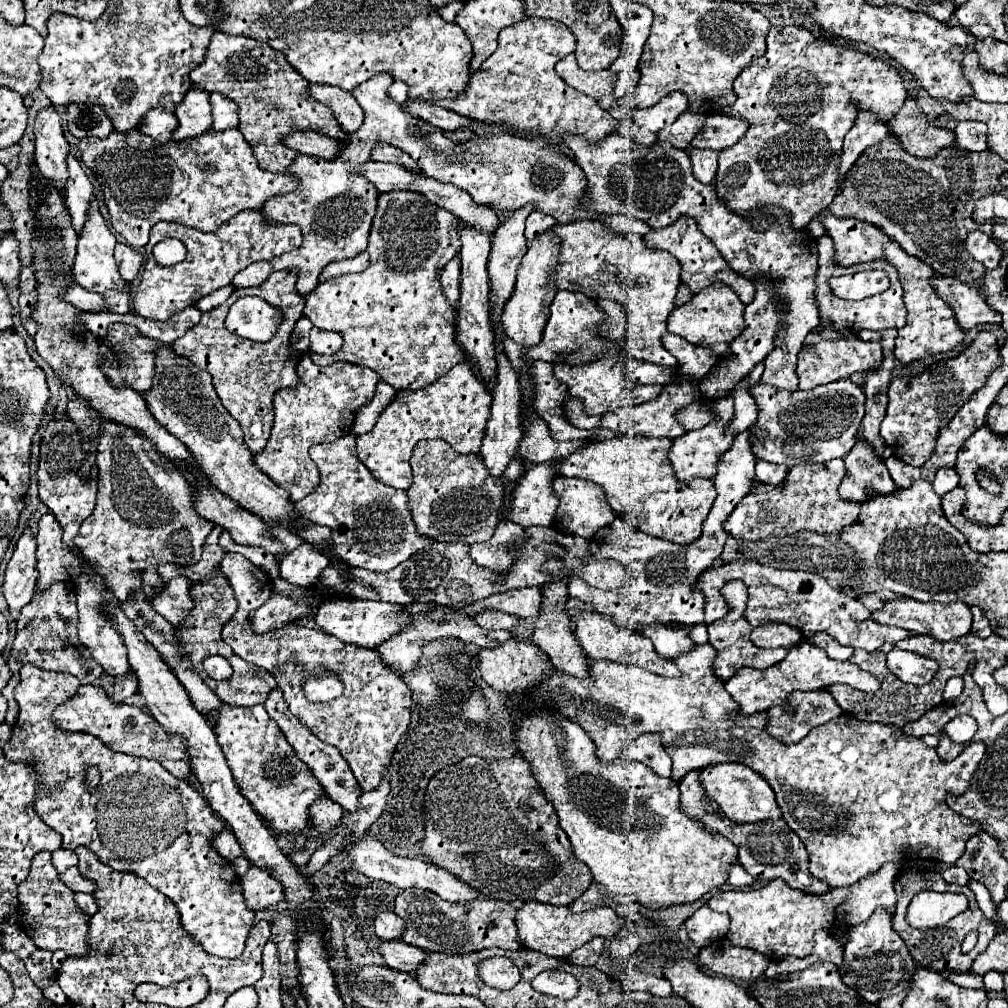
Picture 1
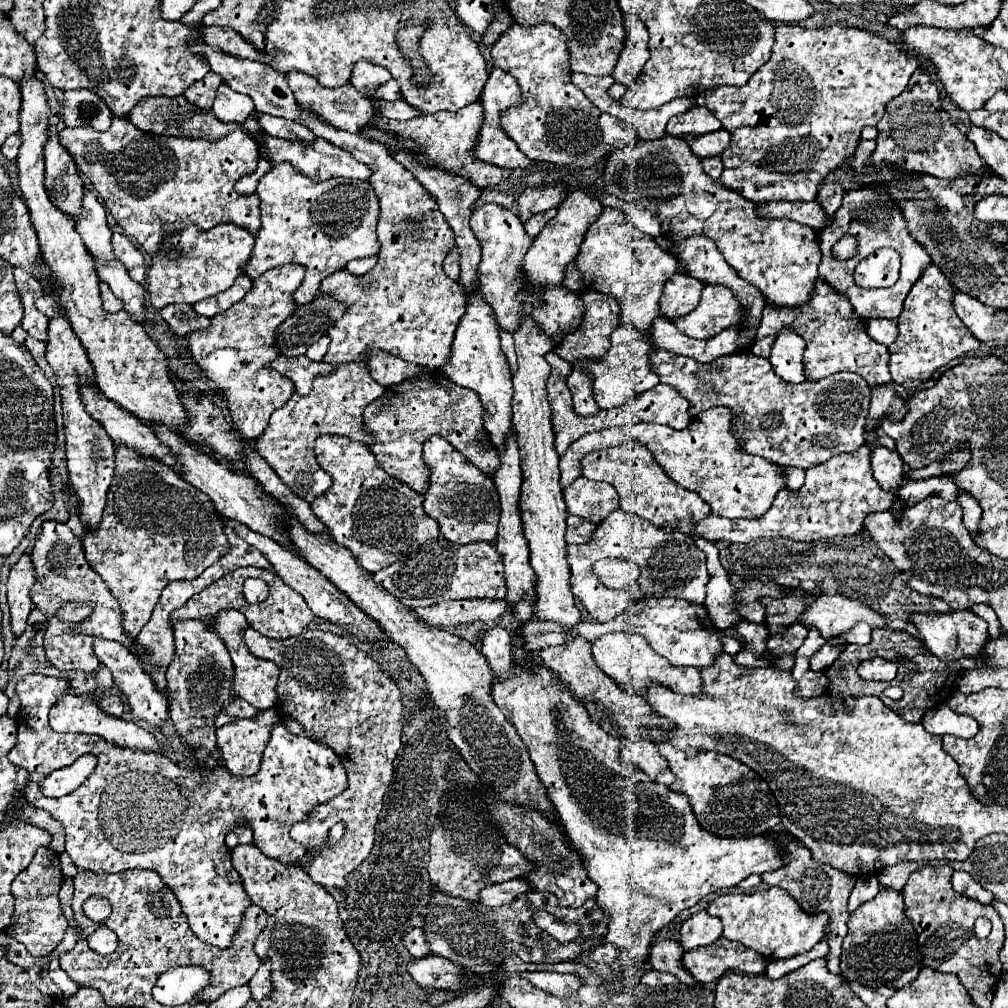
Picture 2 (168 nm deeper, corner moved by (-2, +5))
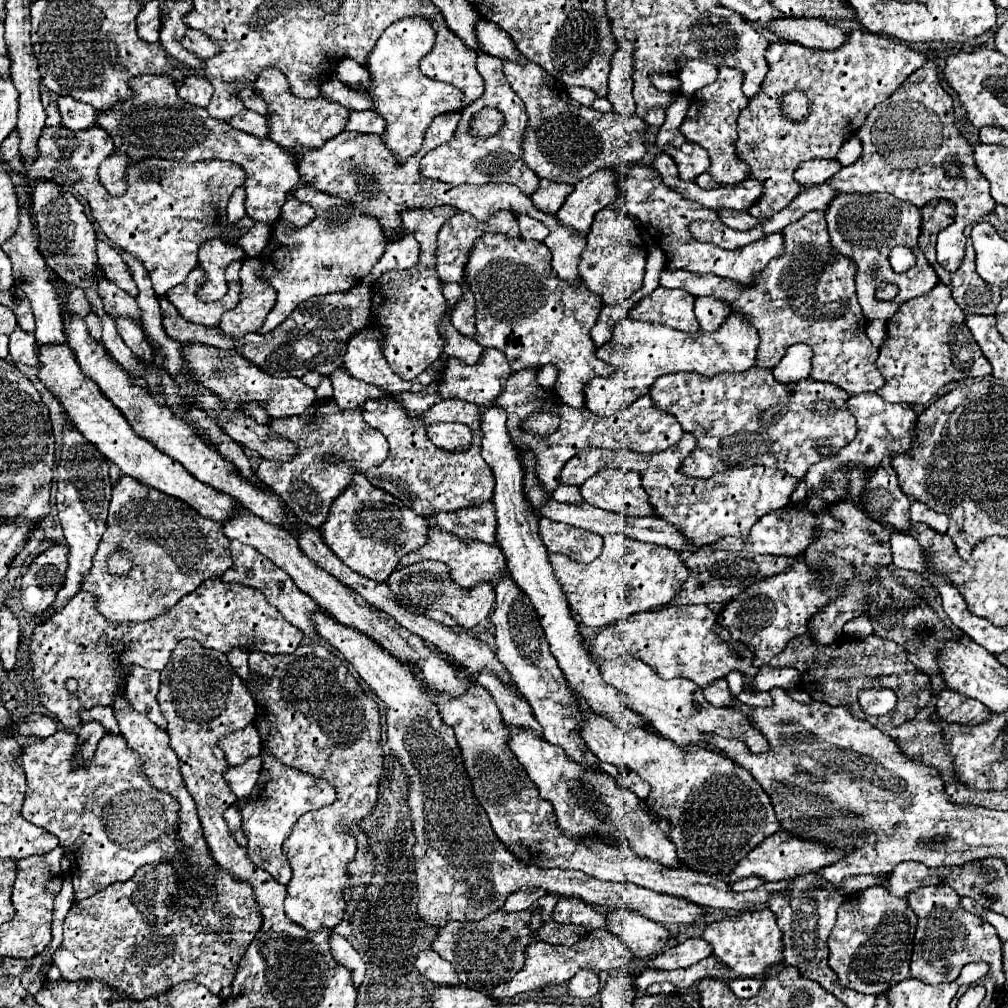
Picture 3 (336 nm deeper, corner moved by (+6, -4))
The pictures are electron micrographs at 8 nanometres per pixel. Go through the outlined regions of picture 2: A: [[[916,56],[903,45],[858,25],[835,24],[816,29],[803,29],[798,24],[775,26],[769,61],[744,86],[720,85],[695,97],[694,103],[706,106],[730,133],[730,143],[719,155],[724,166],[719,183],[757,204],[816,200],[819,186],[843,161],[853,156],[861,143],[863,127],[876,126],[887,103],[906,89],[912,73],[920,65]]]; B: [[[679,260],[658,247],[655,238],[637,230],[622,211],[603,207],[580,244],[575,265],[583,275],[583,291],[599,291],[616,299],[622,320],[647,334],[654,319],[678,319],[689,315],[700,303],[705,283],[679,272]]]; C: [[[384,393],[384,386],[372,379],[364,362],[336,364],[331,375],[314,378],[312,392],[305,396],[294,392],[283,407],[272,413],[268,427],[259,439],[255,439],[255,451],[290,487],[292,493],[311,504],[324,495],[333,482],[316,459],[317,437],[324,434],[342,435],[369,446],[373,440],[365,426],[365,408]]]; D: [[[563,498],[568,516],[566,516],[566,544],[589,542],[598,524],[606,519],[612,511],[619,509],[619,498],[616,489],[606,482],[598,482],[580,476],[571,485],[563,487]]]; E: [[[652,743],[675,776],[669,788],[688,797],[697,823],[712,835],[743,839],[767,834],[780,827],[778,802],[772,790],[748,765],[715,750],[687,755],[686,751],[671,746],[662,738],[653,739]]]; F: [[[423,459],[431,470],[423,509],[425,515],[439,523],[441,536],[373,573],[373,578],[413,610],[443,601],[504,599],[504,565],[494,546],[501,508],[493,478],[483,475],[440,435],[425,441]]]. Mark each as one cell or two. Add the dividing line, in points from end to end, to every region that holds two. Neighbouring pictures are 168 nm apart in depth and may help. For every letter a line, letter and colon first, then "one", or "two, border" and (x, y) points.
A: one
B: two, border (678, 272), (663, 285), (658, 302), (658, 314), (660, 316)
C: one
D: two, border (568, 514), (575, 514), (597, 524)
E: one
F: two, border (441, 536), (443, 535), (452, 542), (461, 544), (480, 540), (493, 543)

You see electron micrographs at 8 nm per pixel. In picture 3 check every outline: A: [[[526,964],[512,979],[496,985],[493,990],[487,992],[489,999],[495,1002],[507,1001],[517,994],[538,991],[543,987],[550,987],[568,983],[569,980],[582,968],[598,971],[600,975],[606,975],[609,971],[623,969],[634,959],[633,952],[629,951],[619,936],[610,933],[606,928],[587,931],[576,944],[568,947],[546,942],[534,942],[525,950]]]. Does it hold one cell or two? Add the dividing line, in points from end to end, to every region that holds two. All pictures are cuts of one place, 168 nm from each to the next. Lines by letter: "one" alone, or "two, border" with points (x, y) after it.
A: one

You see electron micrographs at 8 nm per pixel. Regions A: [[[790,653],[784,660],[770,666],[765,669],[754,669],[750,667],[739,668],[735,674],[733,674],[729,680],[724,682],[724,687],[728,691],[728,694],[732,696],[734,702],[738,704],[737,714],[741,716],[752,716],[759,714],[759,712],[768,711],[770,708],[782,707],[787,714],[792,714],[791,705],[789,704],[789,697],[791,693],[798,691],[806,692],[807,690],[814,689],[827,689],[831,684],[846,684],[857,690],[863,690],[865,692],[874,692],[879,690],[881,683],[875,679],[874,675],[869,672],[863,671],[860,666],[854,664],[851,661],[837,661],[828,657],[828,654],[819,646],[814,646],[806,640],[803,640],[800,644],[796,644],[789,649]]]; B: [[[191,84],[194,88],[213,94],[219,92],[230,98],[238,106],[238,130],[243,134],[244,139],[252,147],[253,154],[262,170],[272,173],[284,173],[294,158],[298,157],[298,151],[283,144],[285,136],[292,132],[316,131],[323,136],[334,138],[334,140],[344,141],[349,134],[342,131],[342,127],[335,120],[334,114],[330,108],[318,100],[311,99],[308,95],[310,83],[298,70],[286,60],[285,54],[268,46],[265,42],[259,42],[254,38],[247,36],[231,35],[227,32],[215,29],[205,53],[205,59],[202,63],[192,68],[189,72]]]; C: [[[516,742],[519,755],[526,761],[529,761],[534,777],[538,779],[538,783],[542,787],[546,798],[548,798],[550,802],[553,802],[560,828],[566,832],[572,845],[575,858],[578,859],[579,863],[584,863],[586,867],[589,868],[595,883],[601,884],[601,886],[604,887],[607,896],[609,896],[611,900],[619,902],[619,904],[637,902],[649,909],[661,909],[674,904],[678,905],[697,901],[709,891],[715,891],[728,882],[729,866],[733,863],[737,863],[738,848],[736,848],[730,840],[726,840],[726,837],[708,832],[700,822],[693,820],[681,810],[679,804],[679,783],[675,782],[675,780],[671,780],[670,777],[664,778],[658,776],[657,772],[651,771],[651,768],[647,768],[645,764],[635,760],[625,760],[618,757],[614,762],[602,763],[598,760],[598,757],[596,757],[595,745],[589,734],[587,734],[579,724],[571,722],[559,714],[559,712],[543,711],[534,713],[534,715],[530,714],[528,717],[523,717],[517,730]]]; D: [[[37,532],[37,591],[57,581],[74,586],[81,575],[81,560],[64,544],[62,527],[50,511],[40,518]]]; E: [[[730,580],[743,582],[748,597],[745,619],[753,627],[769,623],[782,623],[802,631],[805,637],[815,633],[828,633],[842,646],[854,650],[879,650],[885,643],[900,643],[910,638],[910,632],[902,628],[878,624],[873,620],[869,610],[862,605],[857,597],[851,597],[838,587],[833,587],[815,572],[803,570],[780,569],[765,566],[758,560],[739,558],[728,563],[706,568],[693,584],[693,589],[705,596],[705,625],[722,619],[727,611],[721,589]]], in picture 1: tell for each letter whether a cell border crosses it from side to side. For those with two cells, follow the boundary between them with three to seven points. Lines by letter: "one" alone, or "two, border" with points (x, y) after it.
A: one
B: one
C: one
D: one
E: one

